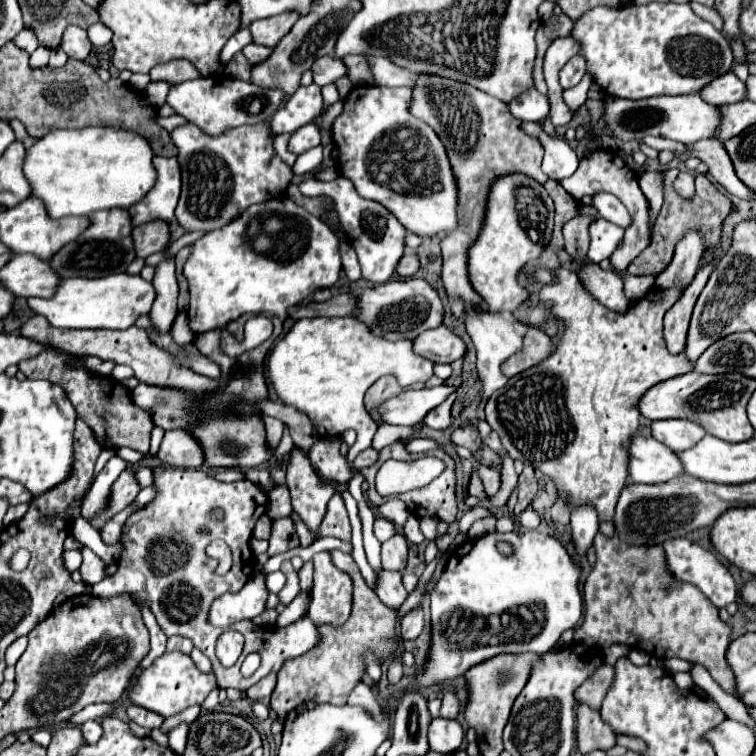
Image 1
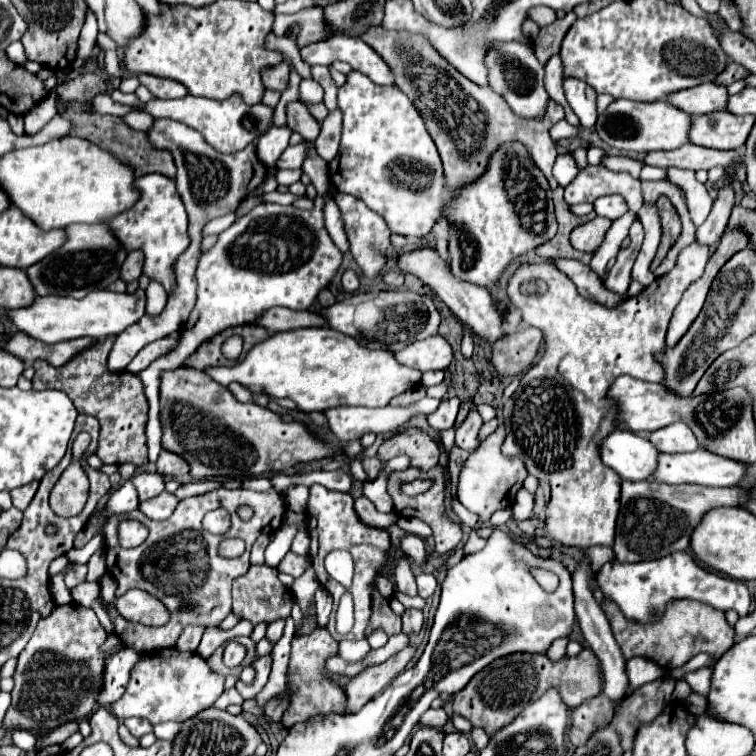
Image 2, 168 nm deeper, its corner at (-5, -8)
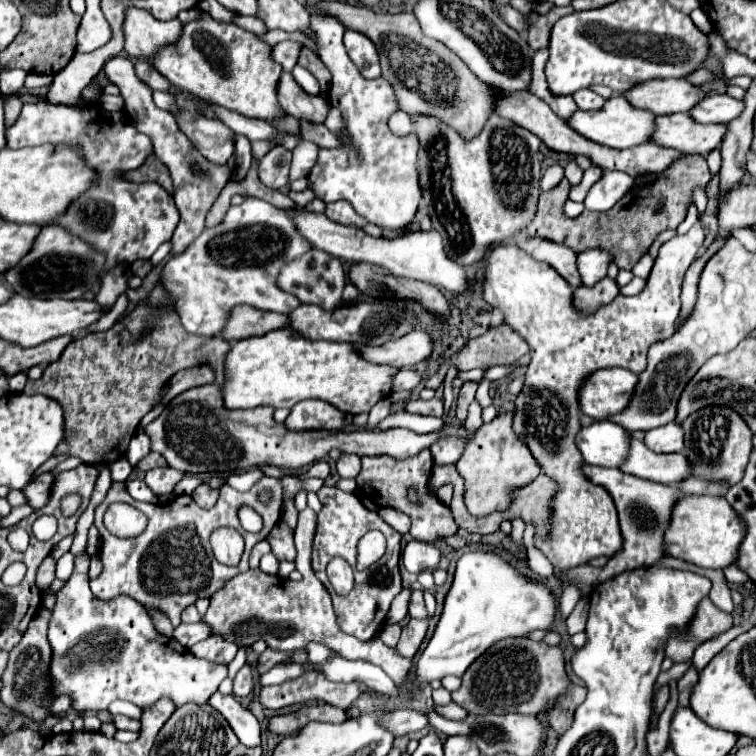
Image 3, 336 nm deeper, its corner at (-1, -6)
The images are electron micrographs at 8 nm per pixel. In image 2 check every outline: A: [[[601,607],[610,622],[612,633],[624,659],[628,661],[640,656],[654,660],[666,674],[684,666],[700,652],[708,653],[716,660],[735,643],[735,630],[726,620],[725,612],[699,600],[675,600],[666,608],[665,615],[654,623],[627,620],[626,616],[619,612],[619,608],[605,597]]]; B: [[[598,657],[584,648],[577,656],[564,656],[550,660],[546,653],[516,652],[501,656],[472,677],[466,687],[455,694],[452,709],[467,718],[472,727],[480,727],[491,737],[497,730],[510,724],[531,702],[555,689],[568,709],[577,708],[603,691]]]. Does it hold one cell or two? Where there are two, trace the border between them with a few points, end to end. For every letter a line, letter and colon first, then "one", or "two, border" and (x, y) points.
A: one
B: one

